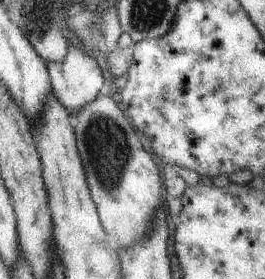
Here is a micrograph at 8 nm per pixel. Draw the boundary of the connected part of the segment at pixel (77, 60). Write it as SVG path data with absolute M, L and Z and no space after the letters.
M69 46L63 60L47 63L50 74L50 84L54 95L63 103L63 106L73 116L80 108L91 102L99 93L106 81L103 77L103 70L99 67L95 55L84 47Z

